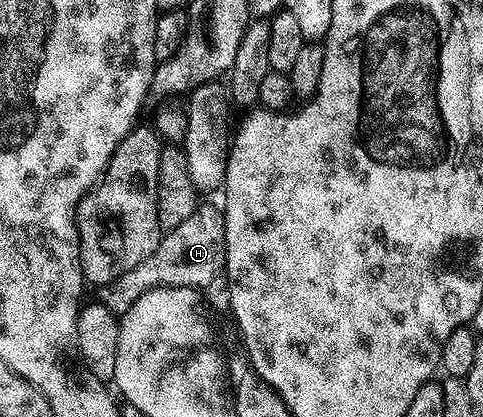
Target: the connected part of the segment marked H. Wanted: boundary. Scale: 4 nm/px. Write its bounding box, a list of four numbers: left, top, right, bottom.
[99,204,225,313]

